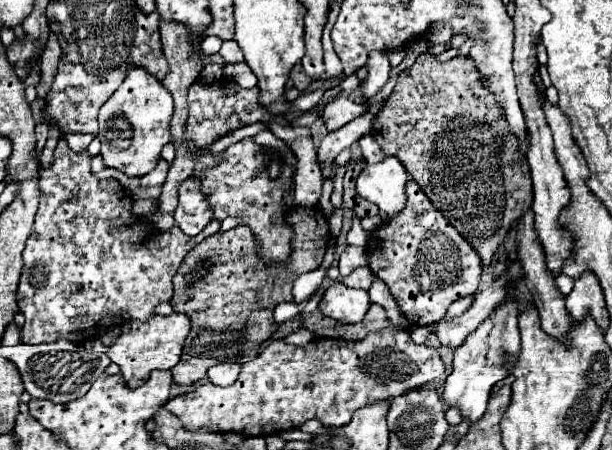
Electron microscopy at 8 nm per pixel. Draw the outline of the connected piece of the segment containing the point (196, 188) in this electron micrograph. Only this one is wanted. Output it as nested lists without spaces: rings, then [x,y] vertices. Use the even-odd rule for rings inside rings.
[[[188,179],[180,185],[180,203],[174,211],[174,221],[190,237],[198,235],[212,221],[212,211],[208,209],[198,181]]]

